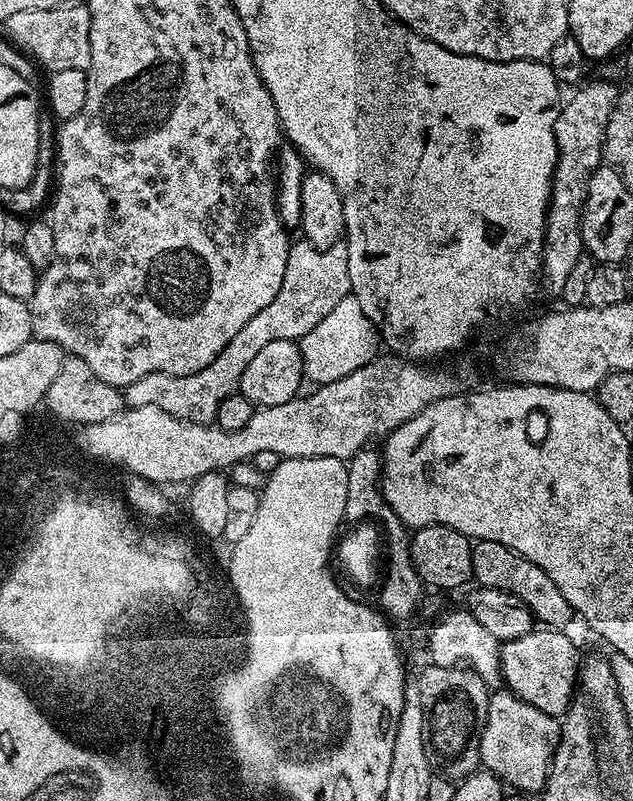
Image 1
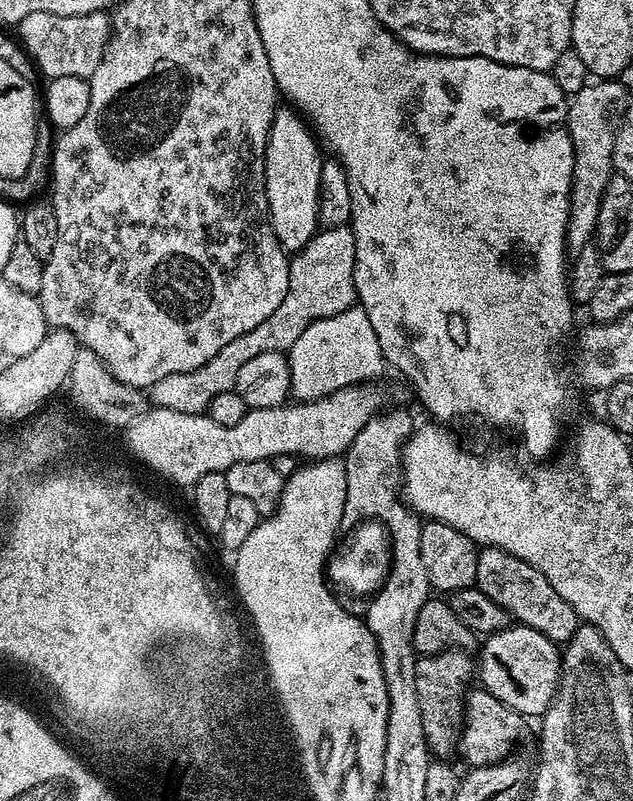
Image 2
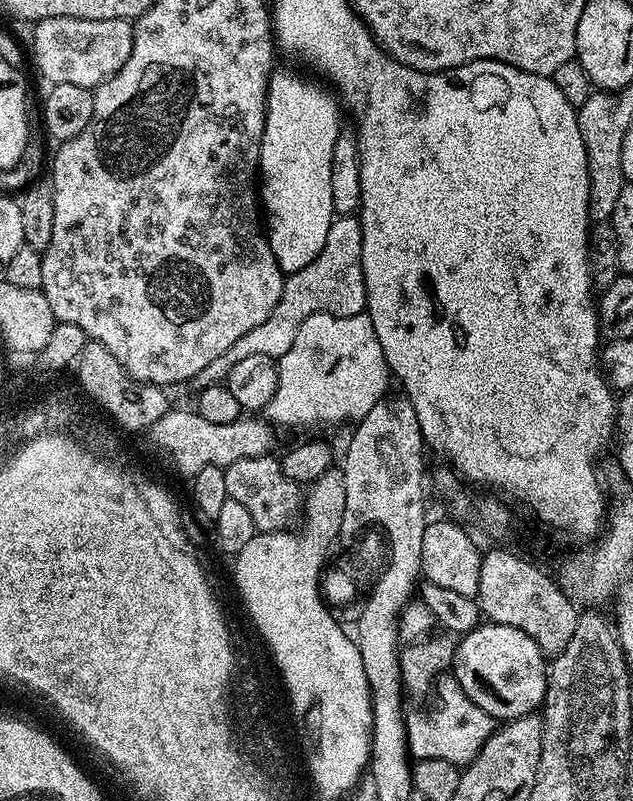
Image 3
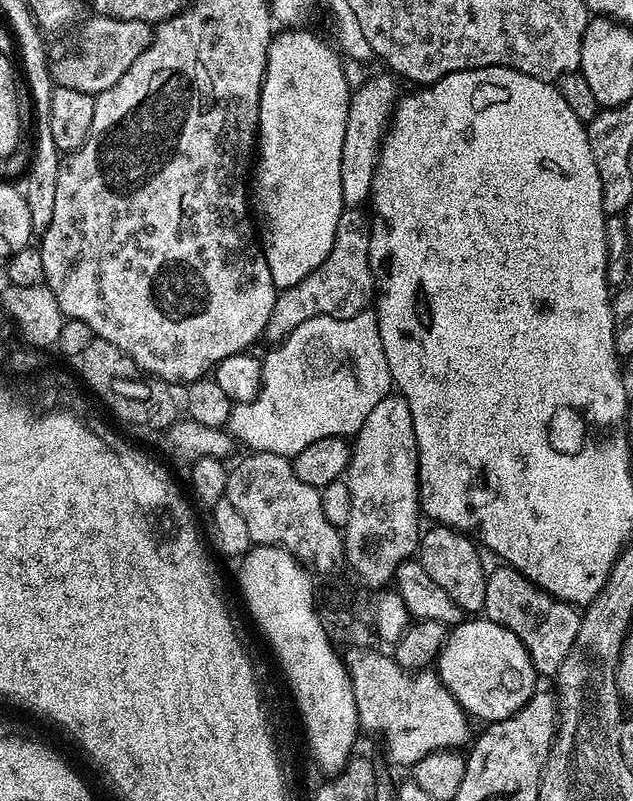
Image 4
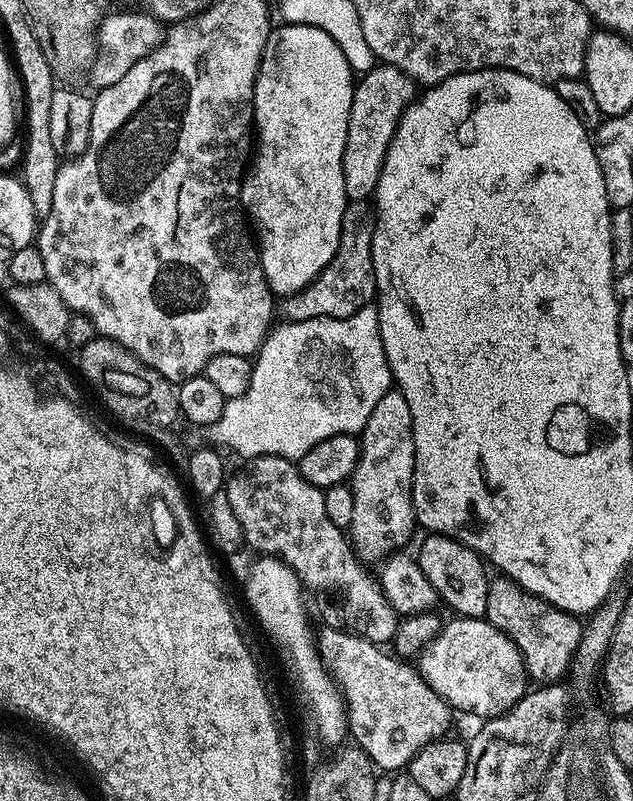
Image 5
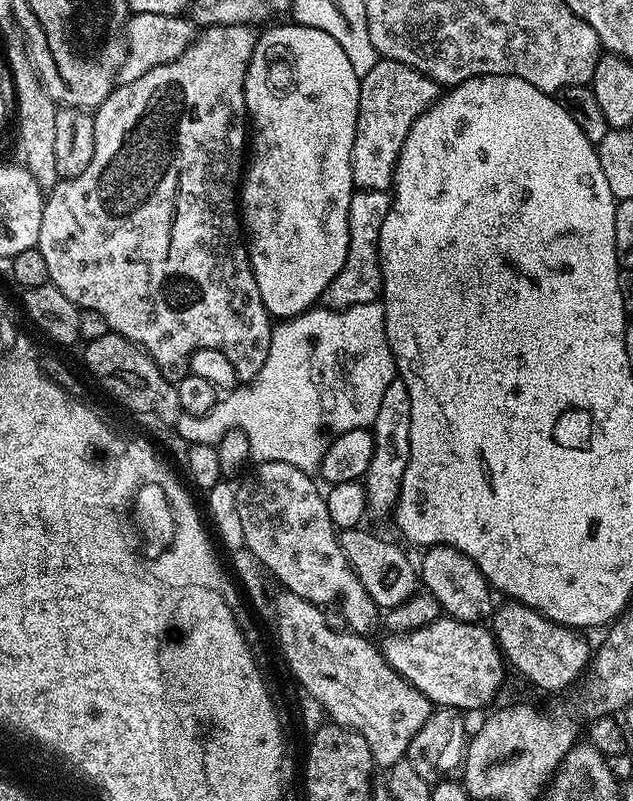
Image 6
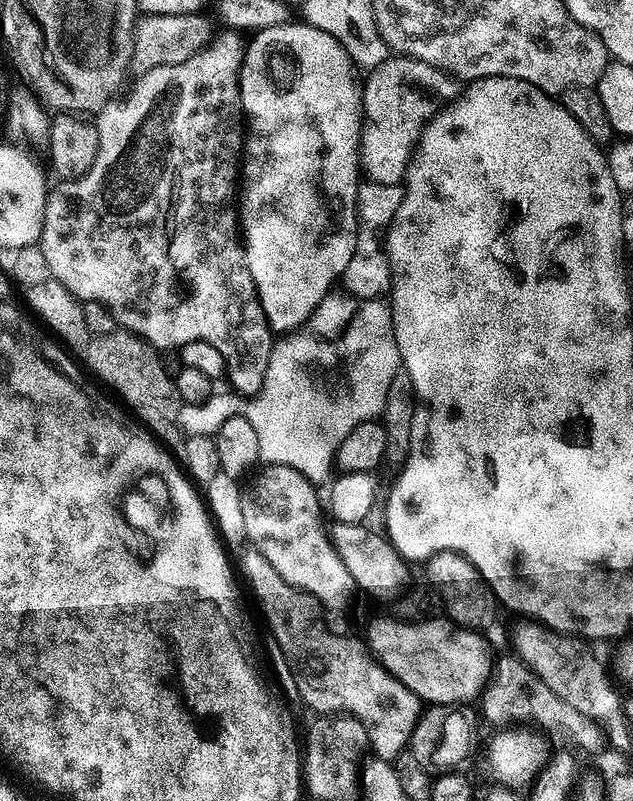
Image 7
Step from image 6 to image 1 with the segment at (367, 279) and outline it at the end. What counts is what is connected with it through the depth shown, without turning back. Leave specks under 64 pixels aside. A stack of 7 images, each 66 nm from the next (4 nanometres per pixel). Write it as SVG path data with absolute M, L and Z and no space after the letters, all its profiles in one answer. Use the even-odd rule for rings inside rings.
M307 242L299 243L289 247L286 258L288 274L278 294L274 294L274 302L258 310L258 314L254 314L254 318L250 318L250 322L246 322L246 326L242 326L242 330L230 338L228 345L208 366L189 376L143 376L138 382L123 389L125 401L133 408L156 406L158 410L186 423L212 424L220 403L237 395L246 366L250 366L254 354L258 354L262 346L275 340L299 342L307 332L314 330L314 326L318 326L322 318L326 318L326 314L330 314L330 310L334 310L334 306L338 306L338 302L342 302L342 298L350 294L348 259L343 242L332 244L329 248L316 248Z

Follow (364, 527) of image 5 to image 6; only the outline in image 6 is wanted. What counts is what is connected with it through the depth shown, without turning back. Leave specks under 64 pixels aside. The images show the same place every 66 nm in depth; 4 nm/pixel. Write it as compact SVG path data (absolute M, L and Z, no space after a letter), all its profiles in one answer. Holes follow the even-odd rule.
M397 378L390 382L390 386L386 386L386 395L382 398L382 406L378 406L378 414L371 430L375 439L374 458L370 458L370 470L362 483L368 499L368 512L384 516L396 507L400 479L410 458L410 390L406 390L404 380Z

